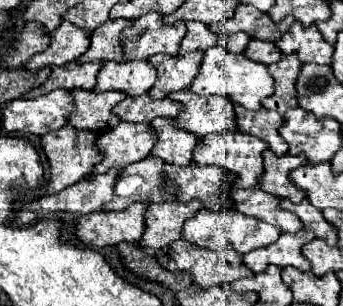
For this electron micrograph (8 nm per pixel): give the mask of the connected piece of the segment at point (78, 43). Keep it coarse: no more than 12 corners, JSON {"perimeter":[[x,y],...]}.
{"perimeter":[[61,22],[49,48],[25,62],[37,72],[73,62],[89,48],[89,32]]}

